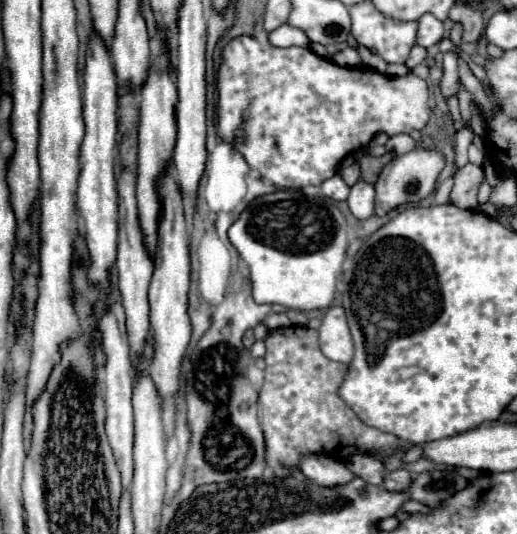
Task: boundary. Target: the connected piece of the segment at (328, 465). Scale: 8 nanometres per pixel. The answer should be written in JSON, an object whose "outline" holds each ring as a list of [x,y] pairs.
{"outline":[[[319,453],[319,455],[303,455],[299,461],[299,469],[307,479],[313,479],[319,485],[341,485],[353,479],[353,473],[337,459]]]}

